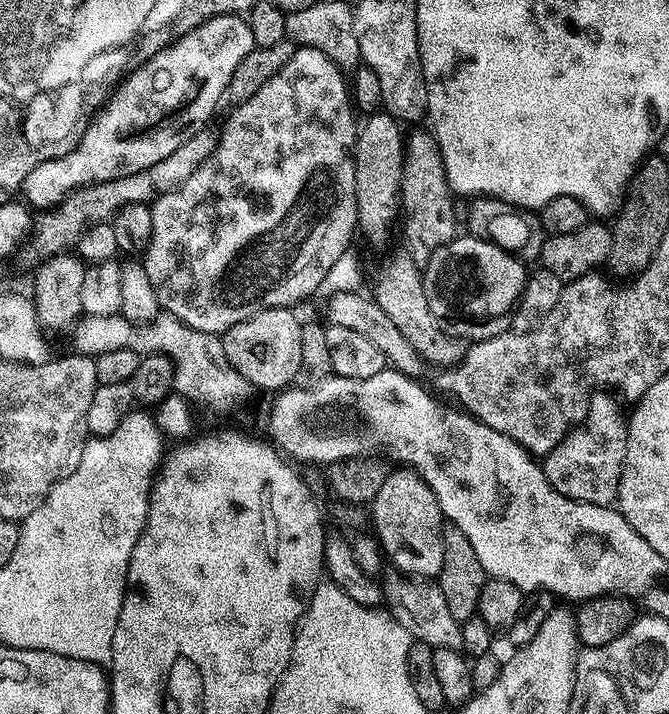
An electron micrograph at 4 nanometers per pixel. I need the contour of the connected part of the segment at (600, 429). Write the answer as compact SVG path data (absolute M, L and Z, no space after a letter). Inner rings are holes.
M614 401L589 404L584 421L543 457L542 467L550 486L558 490L558 494L583 504L597 504L603 508L615 505L620 494L627 437L628 421Z

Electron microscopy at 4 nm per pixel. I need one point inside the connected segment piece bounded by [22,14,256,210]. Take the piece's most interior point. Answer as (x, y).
(171, 98)

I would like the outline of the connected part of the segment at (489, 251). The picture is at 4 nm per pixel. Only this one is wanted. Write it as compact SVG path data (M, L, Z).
M471 234L457 235L449 244L443 244L423 265L430 314L440 323L442 330L459 336L465 342L485 340L507 332L510 328L508 315L520 301L530 275L529 269L524 268L527 268L525 261L519 255L507 252L490 240Z

